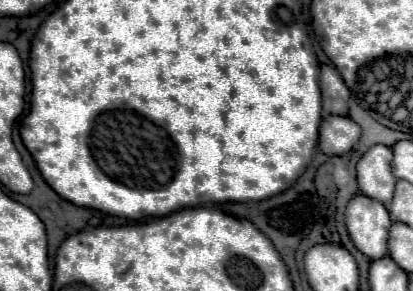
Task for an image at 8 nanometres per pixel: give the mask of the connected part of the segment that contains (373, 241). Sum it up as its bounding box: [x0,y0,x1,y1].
[345,193,391,259]

